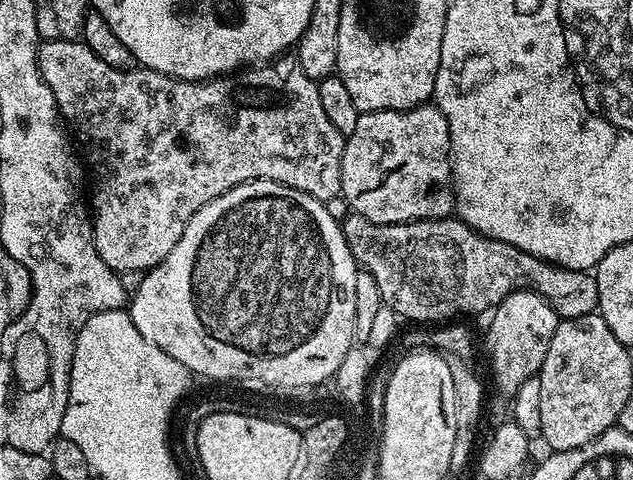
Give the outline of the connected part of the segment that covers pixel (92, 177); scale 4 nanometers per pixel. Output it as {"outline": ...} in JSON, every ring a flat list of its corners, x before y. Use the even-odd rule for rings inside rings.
{"outline":[[52,39,40,42,39,72,57,101,59,114,69,128,70,134,74,136,77,143,77,138,79,138,78,146,80,148,83,146,87,150,85,167,89,172,89,207,93,212,95,248,101,261,105,261,105,265,109,265,109,269,113,272,139,271,138,273,146,273,161,261,165,261,165,257,169,257,169,253,173,253,173,245,177,245,177,241,181,241,181,233,185,233,185,225,189,225,189,217,193,217,193,213,197,209,201,209,201,205,209,205,209,201,221,197,229,189,247,183,251,179,268,179,277,181,286,187,301,189,301,193,309,193,309,197,320,199,325,204,330,204,331,199,338,200,340,198,341,157,343,156,345,137,337,129,333,129,329,117,325,117,325,109,321,105,319,84,316,80,305,77,305,69,301,69,294,54,287,53,274,61,248,66,238,73,221,75,214,79,192,81,172,79,170,75,162,75,160,71,113,69,113,65,105,65,105,61,101,61,101,57,97,57,97,53,93,53,82,41]]}

